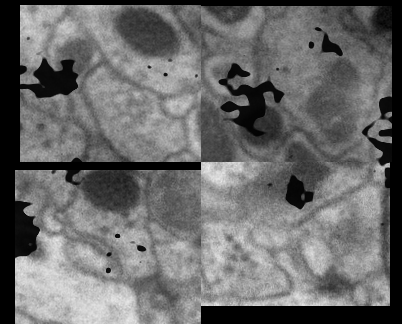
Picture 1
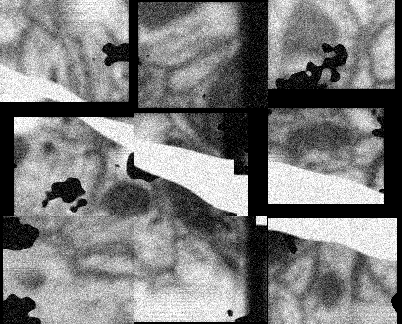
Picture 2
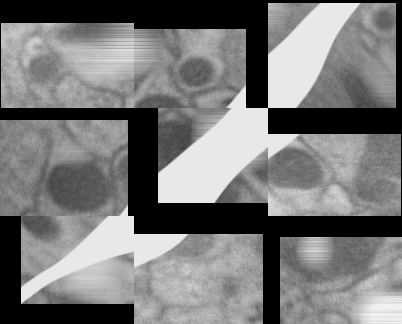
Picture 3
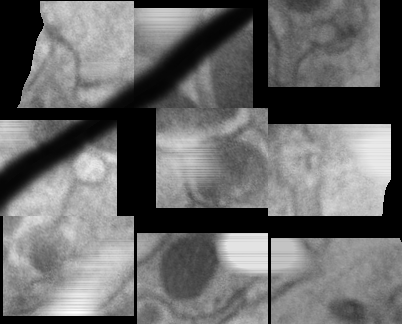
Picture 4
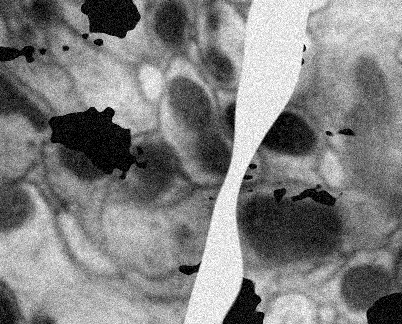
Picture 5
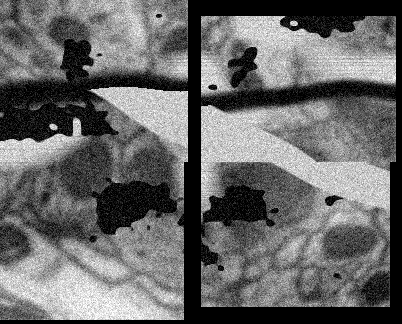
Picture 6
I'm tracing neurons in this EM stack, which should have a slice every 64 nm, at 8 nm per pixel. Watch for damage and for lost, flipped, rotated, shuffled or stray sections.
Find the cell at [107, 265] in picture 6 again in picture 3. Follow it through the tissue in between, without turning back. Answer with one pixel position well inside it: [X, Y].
[144, 308]

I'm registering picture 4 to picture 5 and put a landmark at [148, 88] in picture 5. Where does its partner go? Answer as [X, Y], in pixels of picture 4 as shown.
[94, 173]

